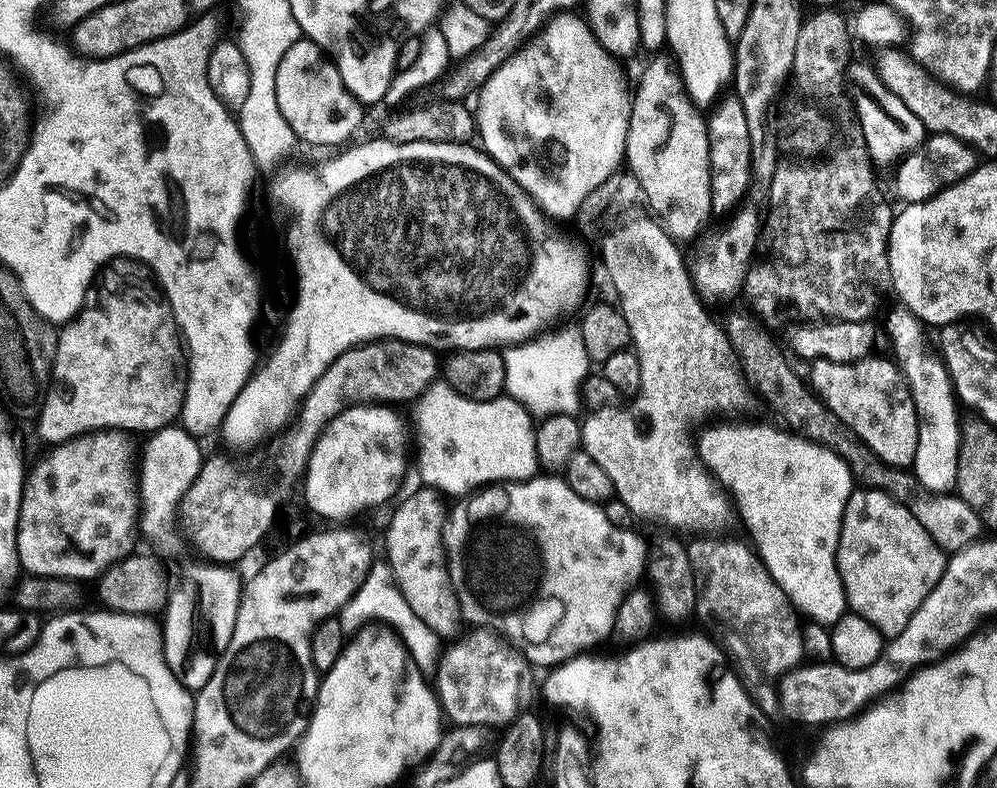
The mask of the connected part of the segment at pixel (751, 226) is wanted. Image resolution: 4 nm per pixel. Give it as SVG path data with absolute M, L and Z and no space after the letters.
M743 208L739 209L741 212L725 228L718 229L709 240L701 239L696 257L691 257L692 285L701 300L709 305L716 304L719 300L732 300L736 295L741 295L744 279L748 277L748 269L752 267L757 255L762 239L762 216L752 208Z

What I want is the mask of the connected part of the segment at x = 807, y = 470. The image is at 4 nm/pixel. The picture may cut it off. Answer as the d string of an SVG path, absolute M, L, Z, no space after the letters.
M716 424L701 434L694 447L700 463L711 473L712 479L727 491L739 523L741 520L748 531L751 547L766 566L770 578L774 578L788 596L793 609L801 617L808 616L804 618L813 624L831 626L849 611L846 590L836 565L836 551L842 514L854 491L852 471L834 450L780 428L772 424Z

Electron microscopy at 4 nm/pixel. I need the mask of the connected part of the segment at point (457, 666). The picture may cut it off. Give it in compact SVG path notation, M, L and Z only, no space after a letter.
M465 635L441 651L440 663L434 673L436 699L440 701L443 715L457 728L487 729L488 724L504 726L525 707L524 699L532 688L533 669L499 635L476 635L480 636Z

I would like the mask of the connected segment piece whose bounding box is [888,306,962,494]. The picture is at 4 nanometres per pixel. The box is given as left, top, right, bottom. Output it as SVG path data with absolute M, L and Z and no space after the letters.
M896 306L888 316L888 340L892 343L893 352L891 355L908 383L920 419L918 450L914 454L911 471L922 487L937 494L948 494L956 486L962 415L960 416L961 409L952 387L952 376L948 373L943 359L937 353L936 356L932 353L924 331L925 325L919 317L903 306Z

